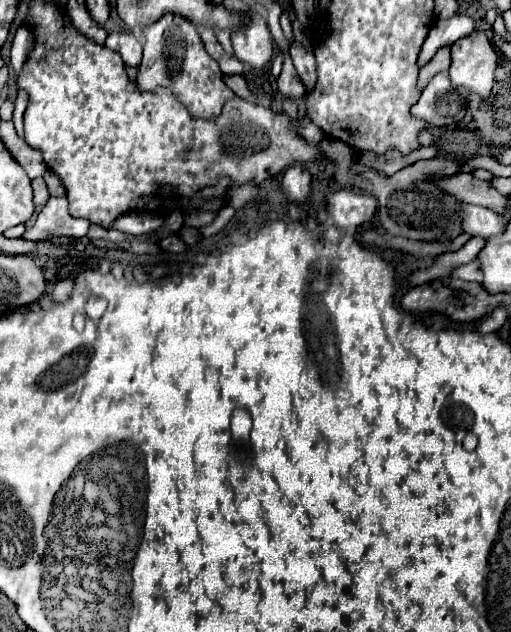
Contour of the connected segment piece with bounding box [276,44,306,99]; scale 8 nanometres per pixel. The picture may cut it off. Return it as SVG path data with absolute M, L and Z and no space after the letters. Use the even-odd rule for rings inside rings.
M290 45L281 47L284 61L280 76L277 78L278 91L286 98L298 99L306 94L302 83L289 54Z

